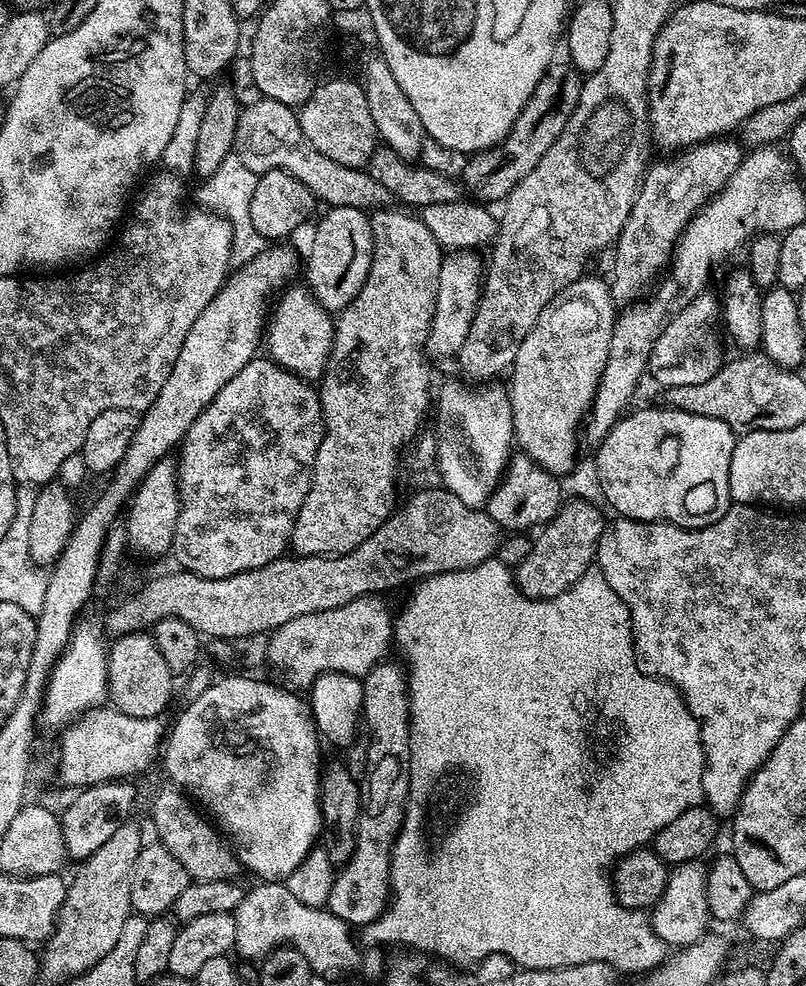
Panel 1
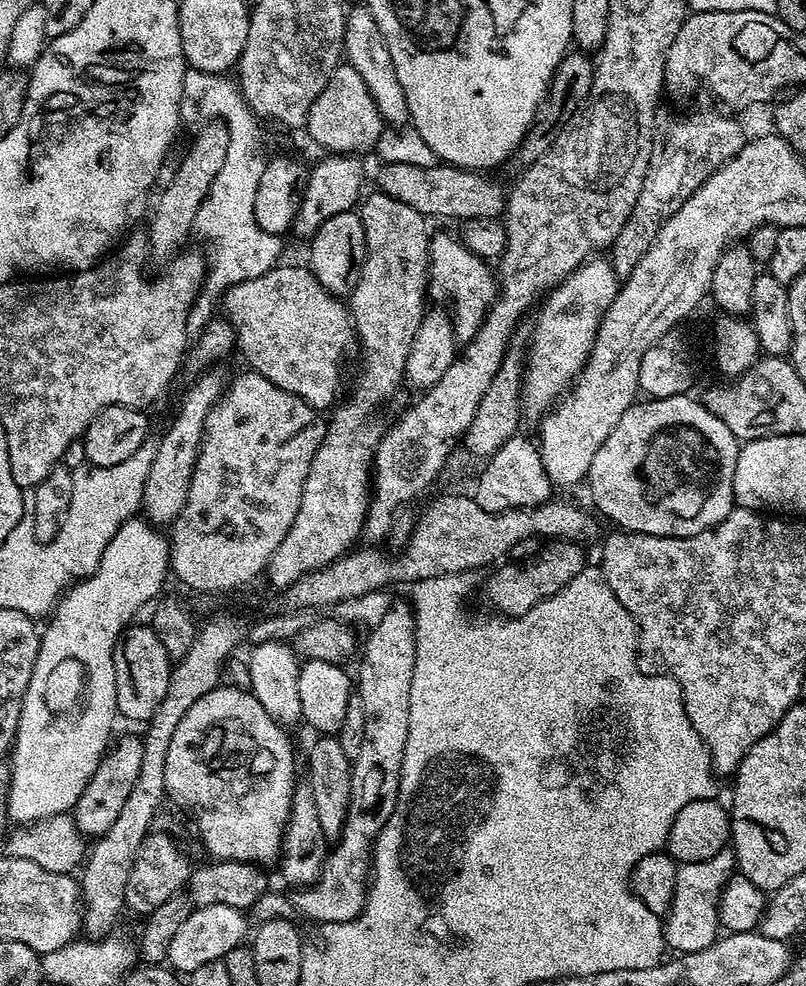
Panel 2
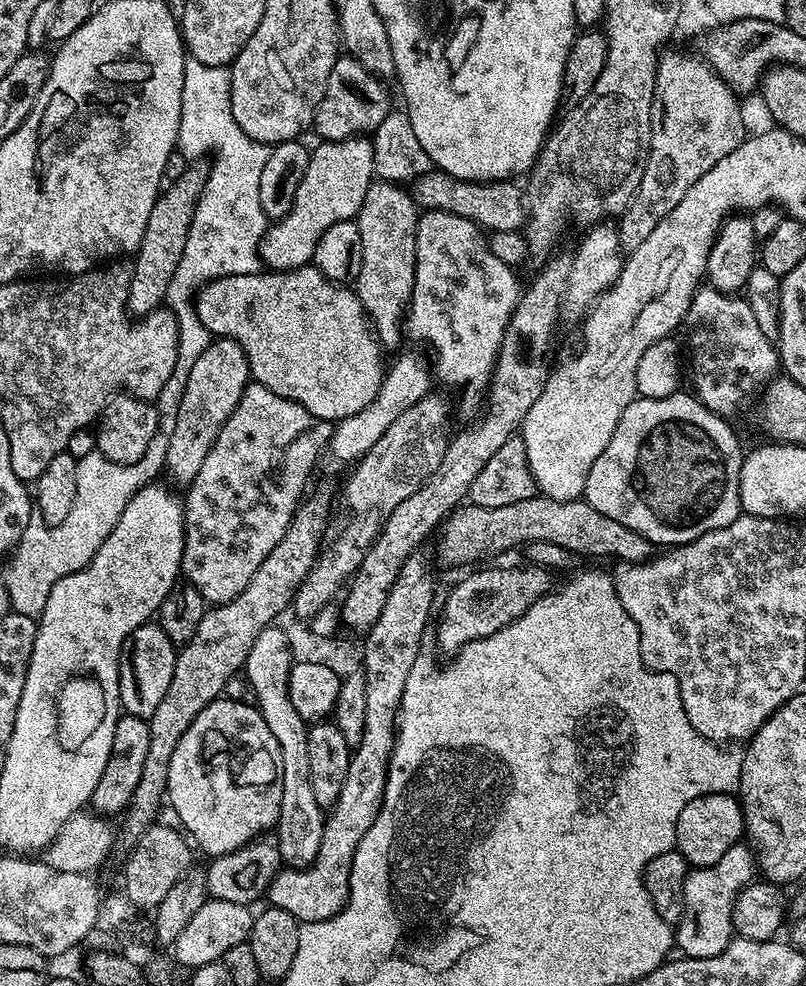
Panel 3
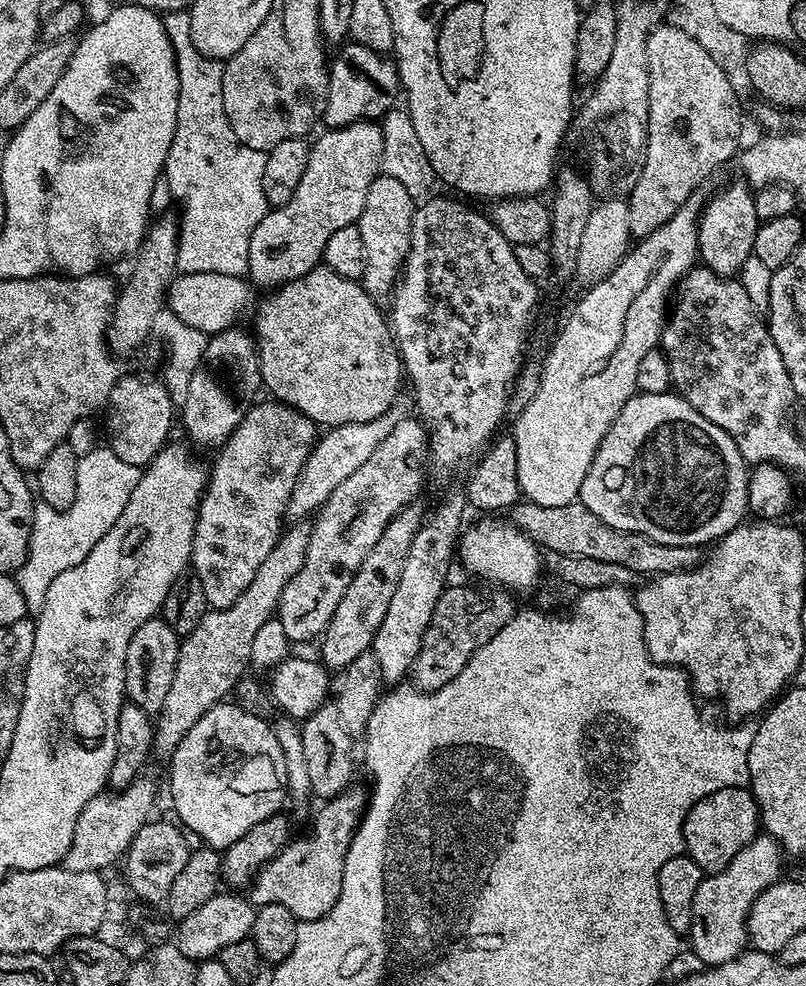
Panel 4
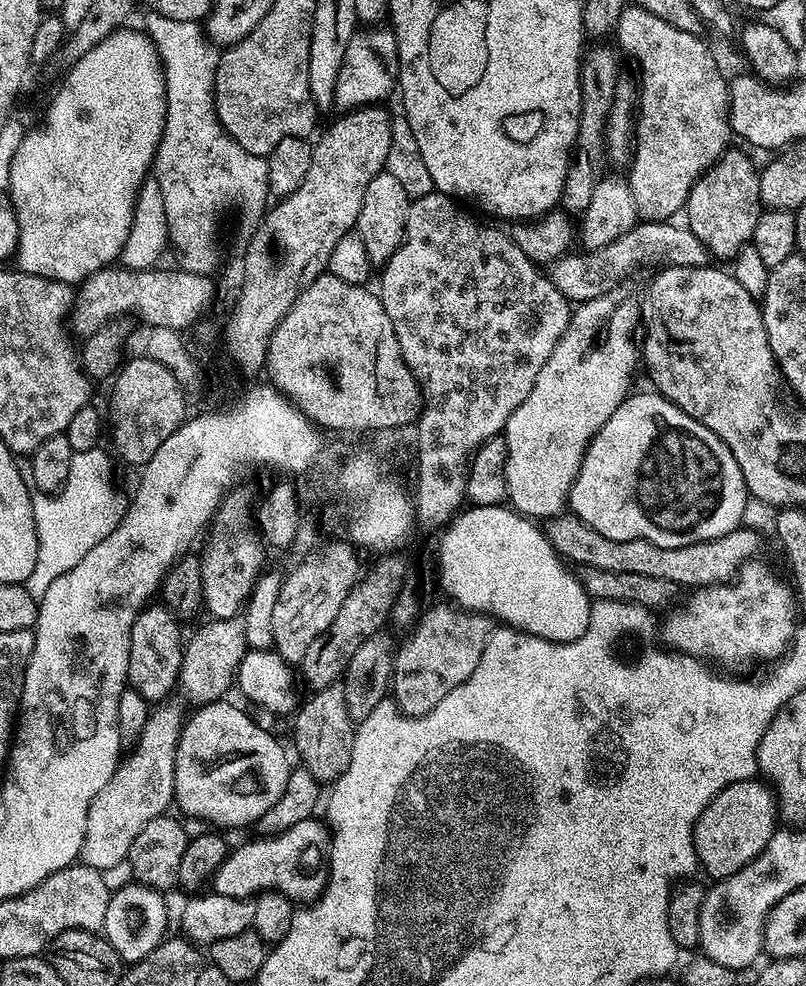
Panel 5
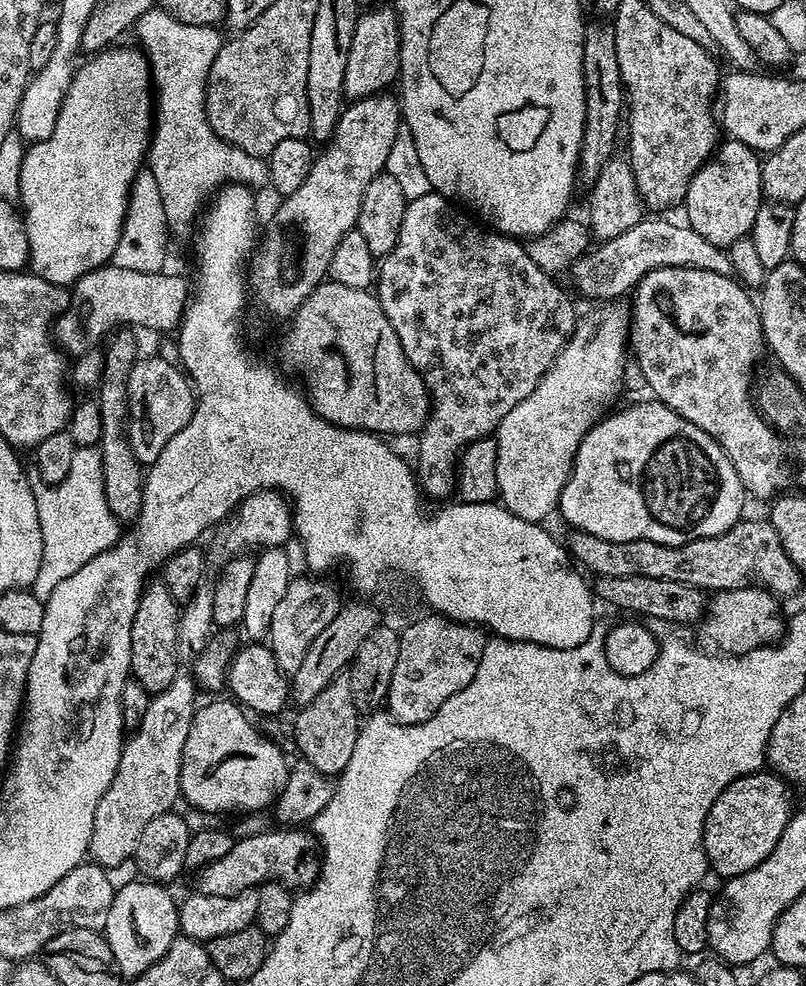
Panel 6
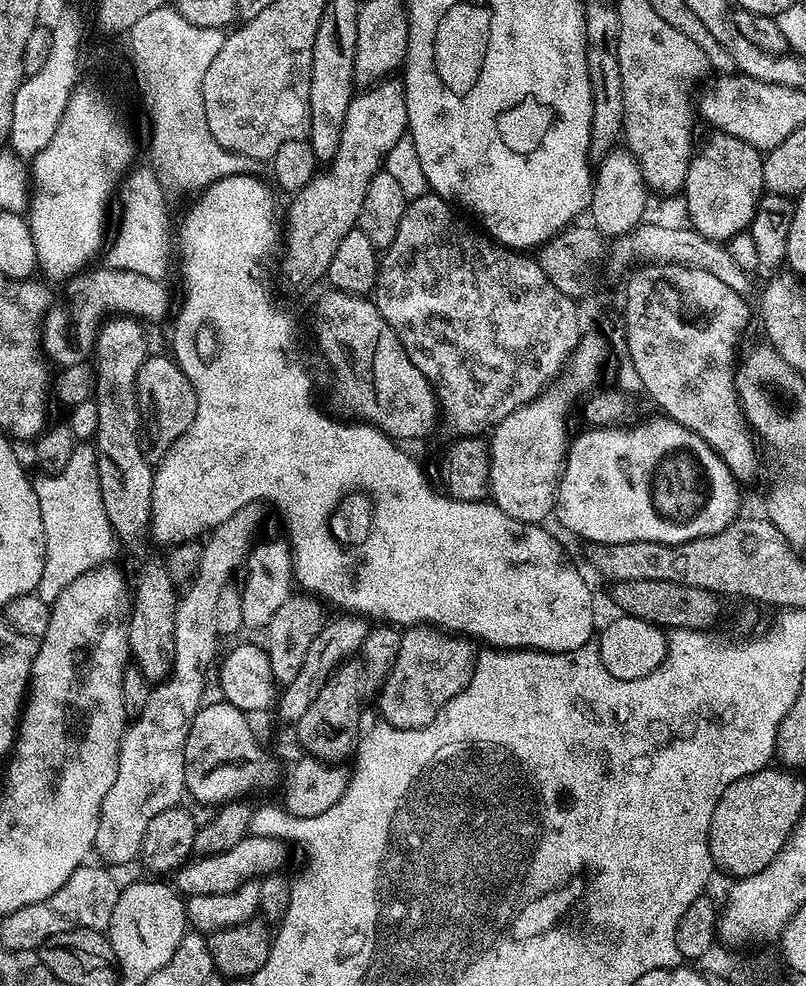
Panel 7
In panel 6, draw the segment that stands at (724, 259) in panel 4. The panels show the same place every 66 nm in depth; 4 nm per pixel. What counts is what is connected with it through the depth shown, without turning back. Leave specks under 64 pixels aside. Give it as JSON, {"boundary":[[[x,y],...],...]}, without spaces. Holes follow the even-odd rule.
{"boundary":[[[725,139],[696,171],[686,190],[682,201],[682,208],[688,211],[686,224],[702,238],[725,250],[734,242],[745,239],[752,231],[762,203],[761,163],[761,157],[750,146]]]}

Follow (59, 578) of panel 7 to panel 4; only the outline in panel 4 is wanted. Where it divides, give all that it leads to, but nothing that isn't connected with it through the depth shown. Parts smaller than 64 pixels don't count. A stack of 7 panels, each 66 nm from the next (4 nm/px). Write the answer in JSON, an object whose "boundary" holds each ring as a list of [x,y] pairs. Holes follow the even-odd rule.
{"boundary":[[[97,446],[94,450],[90,450],[90,454],[78,459],[78,494],[69,508],[51,508],[43,502],[37,503],[33,507],[28,553],[24,559],[24,565],[17,568],[14,573],[29,613],[40,613],[42,602],[46,598],[46,590],[50,590],[50,582],[54,582],[54,578],[58,578],[58,574],[62,574],[62,570],[71,570],[74,566],[78,566],[78,562],[82,562],[86,558],[86,554],[90,554],[90,550],[94,550],[94,546],[98,546],[102,534],[106,534],[106,530],[110,530],[110,526],[114,526],[114,522],[118,522],[118,514],[122,514],[122,510],[126,510],[126,502],[130,498],[130,494],[134,494],[134,486],[138,486],[141,471],[141,465],[122,462],[122,458],[118,458],[106,446]]]}

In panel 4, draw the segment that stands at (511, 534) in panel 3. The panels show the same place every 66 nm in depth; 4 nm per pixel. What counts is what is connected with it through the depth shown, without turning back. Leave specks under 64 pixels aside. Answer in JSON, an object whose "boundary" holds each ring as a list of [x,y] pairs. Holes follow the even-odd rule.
{"boundary":[[[517,502],[510,509],[510,522],[536,541],[541,549],[617,563],[644,578],[651,578],[662,572],[695,568],[702,559],[701,549],[696,546],[670,546],[654,542],[654,538],[646,538],[642,534],[614,530],[614,526],[606,526],[606,522],[598,518],[598,514],[590,514],[590,510],[586,510],[586,506],[579,502],[566,506],[538,506]]]}

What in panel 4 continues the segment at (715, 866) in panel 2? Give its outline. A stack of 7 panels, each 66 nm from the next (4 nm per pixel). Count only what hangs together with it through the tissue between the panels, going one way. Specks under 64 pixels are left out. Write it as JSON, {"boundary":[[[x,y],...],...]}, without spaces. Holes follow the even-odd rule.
{"boundary":[[[757,835],[745,848],[738,850],[721,872],[705,875],[694,894],[692,931],[690,941],[701,965],[715,966],[730,962],[745,951],[748,944],[748,911],[750,906],[769,886],[781,879],[780,867],[786,861],[785,853],[773,836]]]}

